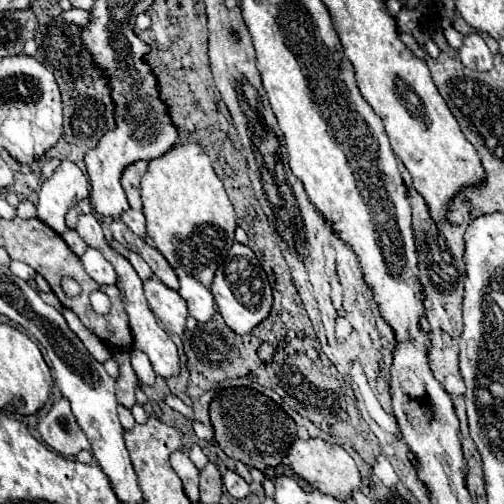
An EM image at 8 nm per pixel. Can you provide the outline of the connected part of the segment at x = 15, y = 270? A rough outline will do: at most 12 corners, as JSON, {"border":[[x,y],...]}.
{"border":[[11,261],[11,272],[24,280],[34,279],[37,272],[27,264]]}

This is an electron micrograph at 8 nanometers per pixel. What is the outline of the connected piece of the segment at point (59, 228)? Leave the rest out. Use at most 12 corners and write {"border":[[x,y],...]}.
{"border":[[62,160],[38,194],[38,220],[68,230],[68,208],[88,198],[86,176]]}

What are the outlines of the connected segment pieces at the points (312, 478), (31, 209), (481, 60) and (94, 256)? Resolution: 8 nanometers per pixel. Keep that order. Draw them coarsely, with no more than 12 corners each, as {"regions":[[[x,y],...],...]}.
{"regions":[[[296,440],[288,460],[320,492],[350,500],[362,484],[342,446]],[[32,200],[18,204],[18,216],[24,220],[36,218]],[[468,34],[460,60],[470,70],[492,70],[492,52],[480,34]],[[88,248],[82,264],[100,286],[116,284],[116,270],[96,248]]]}

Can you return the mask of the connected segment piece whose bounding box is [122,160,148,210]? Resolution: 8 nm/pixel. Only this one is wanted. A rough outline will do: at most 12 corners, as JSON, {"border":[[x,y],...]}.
{"border":[[148,162],[130,164],[122,174],[122,188],[134,210],[142,210],[140,178]]}

